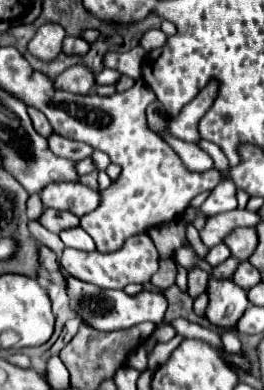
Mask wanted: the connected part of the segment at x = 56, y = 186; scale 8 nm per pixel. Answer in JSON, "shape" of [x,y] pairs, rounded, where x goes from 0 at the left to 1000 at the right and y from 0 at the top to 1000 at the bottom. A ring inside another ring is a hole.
{"shape":[[[193,469],[155,490],[155,515],[170,531],[208,536],[208,541],[261,541],[292,556],[330,551],[337,541],[352,541],[375,526],[375,495],[322,479],[314,469]]]}

